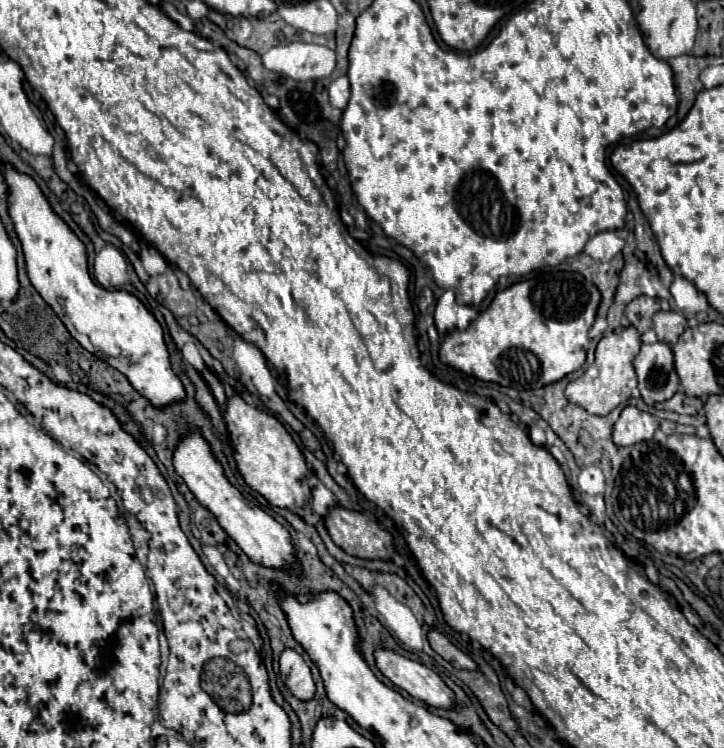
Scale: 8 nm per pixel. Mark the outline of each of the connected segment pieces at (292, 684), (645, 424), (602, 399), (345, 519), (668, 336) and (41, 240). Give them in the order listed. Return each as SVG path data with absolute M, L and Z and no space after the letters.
M285 650L281 654L281 678L285 686L291 690L291 694L299 700L311 700L315 694L315 682L311 676L309 666L295 650Z
M625 406L619 420L613 426L613 442L617 446L633 446L637 442L653 438L657 422L649 412L635 406Z
M635 326L605 332L605 336L597 344L593 366L587 366L583 376L567 384L565 396L573 404L579 404L585 410L589 410L589 414L597 414L597 416L609 414L615 406L629 400L633 388L637 388L637 376L635 376L635 368L631 362L637 356L639 348L641 348L641 338Z
M333 506L325 514L325 528L339 548L357 558L389 560L393 552L391 534L361 512Z
M673 310L669 312L657 312L653 316L653 330L657 332L657 340L665 344L675 344L677 338L683 334L687 326L687 320L683 314L677 314Z
M5 166L3 172L11 190L9 214L23 244L29 280L61 318L71 336L93 356L125 374L133 388L145 394L145 398L149 398L155 406L167 406L183 400L185 390L177 374L171 370L163 330L155 316L133 294L97 286L89 276L83 242L51 210L35 180L19 174L11 166Z

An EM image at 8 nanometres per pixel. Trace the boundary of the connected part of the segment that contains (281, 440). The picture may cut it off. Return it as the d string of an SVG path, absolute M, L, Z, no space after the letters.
M239 394L227 398L223 412L227 420L227 434L231 440L237 470L243 476L243 480L253 490L263 494L273 506L303 508L305 502L309 500L309 486L301 484L301 480L309 476L309 468L299 446L289 436L285 426L273 414L249 406Z

